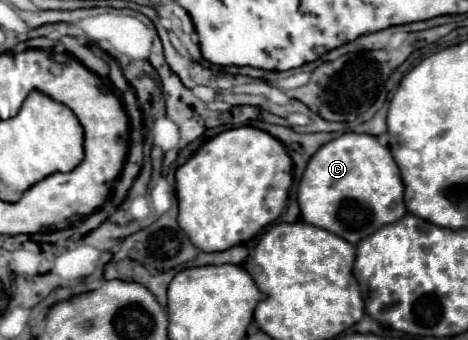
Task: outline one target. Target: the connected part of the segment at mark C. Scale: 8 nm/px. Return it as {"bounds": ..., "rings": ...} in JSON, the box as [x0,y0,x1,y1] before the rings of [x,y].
{"bounds":[297,133,407,245],"rings":[[[343,133],[325,143],[309,159],[299,183],[297,203],[305,223],[331,231],[353,245],[373,235],[383,225],[397,223],[407,213],[403,183],[393,155],[377,137],[359,133]]]}

